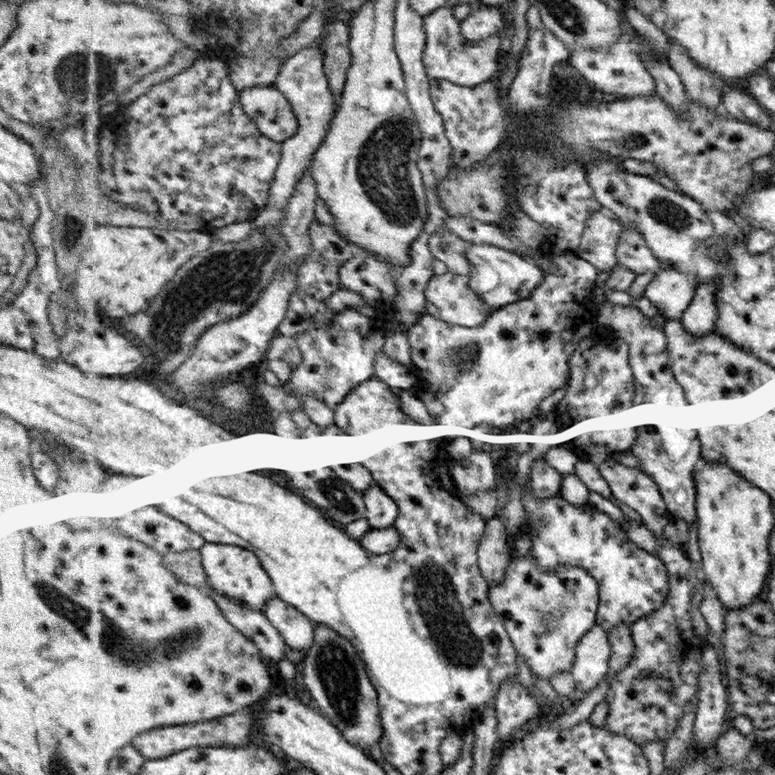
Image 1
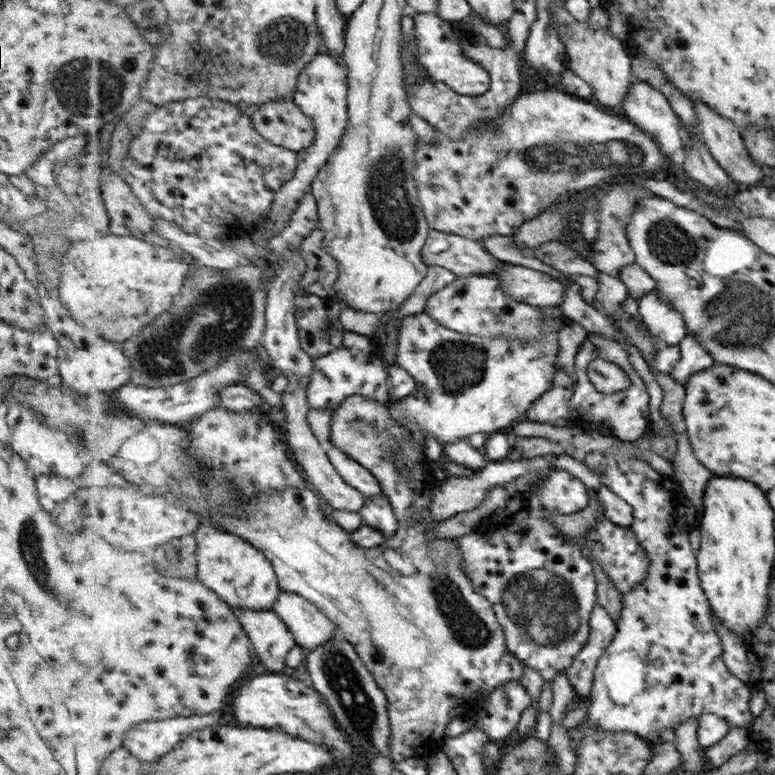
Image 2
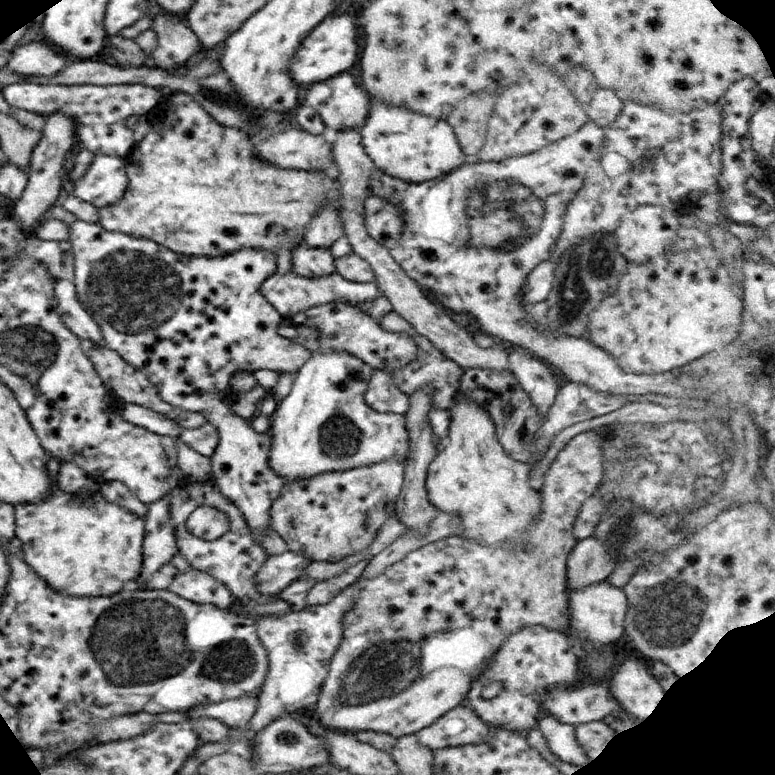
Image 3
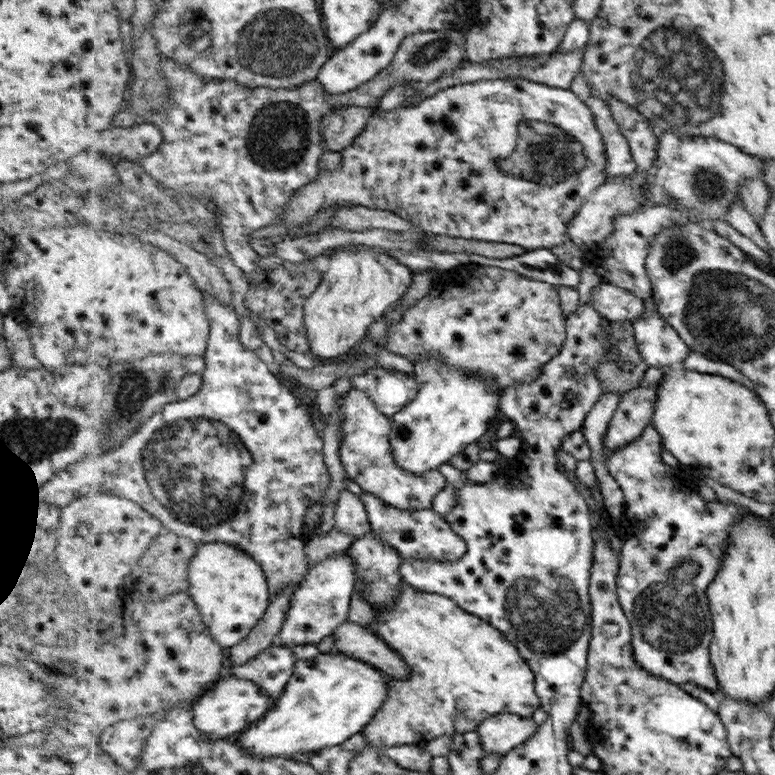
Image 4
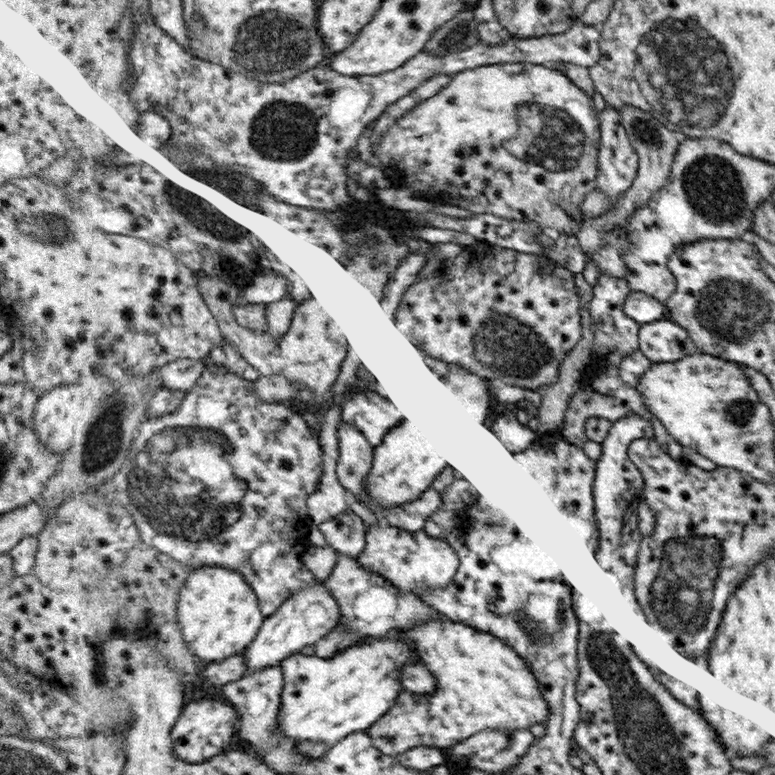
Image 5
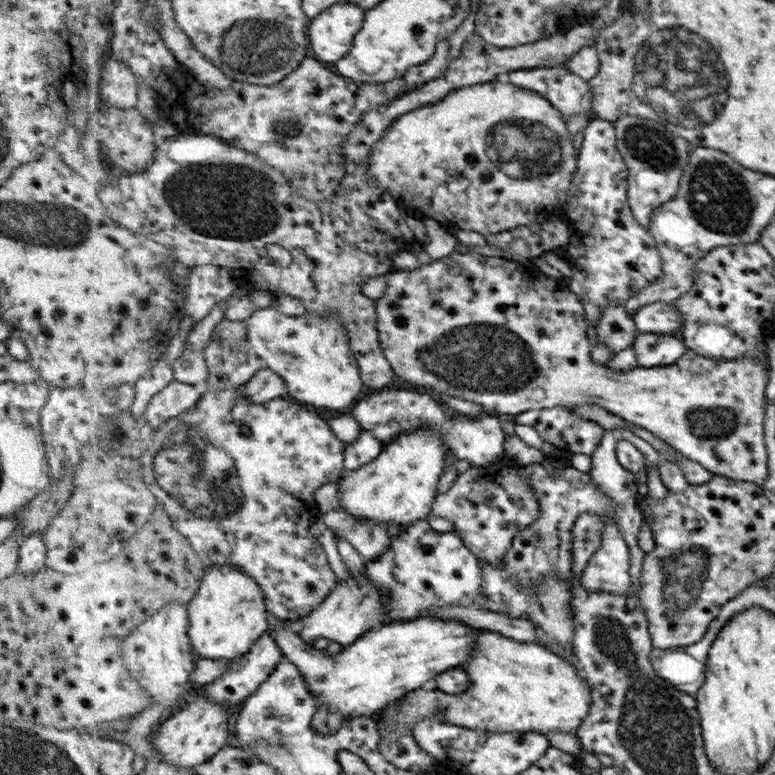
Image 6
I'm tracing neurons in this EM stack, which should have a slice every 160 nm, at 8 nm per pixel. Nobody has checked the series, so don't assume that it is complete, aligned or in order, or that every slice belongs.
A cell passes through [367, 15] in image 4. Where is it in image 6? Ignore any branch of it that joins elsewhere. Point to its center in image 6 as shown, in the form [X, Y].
[336, 29]

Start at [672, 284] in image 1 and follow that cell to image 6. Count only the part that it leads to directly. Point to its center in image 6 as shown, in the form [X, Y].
[654, 350]

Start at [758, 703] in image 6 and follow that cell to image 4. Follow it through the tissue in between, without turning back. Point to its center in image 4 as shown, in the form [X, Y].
[752, 625]

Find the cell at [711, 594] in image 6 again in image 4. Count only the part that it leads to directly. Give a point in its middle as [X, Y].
[678, 540]

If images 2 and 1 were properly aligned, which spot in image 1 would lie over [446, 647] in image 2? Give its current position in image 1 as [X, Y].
[450, 668]

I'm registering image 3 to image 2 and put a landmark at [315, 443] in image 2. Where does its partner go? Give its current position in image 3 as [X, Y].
[416, 301]

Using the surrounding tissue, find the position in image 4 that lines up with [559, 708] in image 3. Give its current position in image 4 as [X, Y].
[425, 26]

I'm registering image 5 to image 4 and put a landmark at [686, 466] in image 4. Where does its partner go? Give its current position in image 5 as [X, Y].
[696, 455]

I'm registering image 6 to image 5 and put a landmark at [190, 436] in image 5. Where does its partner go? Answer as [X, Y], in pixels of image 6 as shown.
[201, 424]

